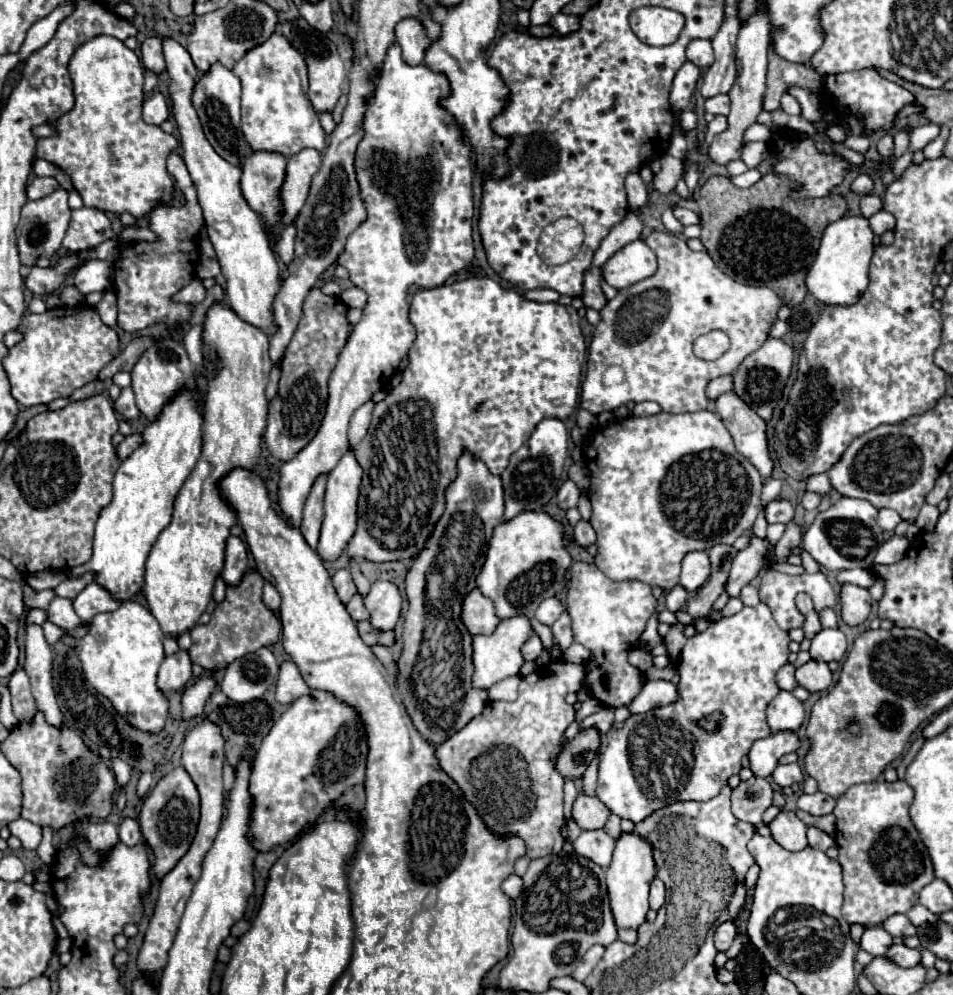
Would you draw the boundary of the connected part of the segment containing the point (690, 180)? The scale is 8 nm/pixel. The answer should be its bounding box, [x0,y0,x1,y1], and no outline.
[684,164,699,198]

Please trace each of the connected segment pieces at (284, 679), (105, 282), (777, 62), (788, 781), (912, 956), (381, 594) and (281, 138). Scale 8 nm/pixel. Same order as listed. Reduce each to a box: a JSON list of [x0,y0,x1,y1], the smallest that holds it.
[[277,660,311,704],[73,260,113,294],[763,42,823,110],[773,764,803,788],[885,946,921,968],[365,582,403,632],[233,32,325,158]]

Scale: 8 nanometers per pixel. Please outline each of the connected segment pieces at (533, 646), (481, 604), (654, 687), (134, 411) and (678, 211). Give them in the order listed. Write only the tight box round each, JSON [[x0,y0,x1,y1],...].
[[521,636,543,662],[461,588,501,636],[631,680,677,712],[115,388,139,420],[673,206,699,226]]

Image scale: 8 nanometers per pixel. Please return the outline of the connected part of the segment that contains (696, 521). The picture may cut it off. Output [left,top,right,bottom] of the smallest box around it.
[583,410,763,590]

